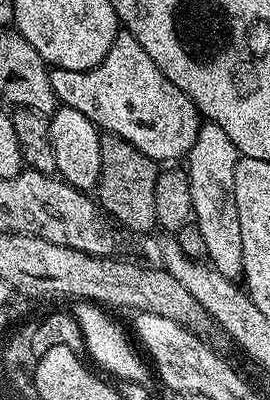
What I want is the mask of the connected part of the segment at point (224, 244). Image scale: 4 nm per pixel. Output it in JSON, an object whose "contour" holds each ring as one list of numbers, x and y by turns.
{"contour":[[205,122,186,156,186,170,194,222,206,243,206,259,212,270,236,281,244,274,242,225,238,225,238,205,234,201,234,169,238,152,234,141,217,123]]}

